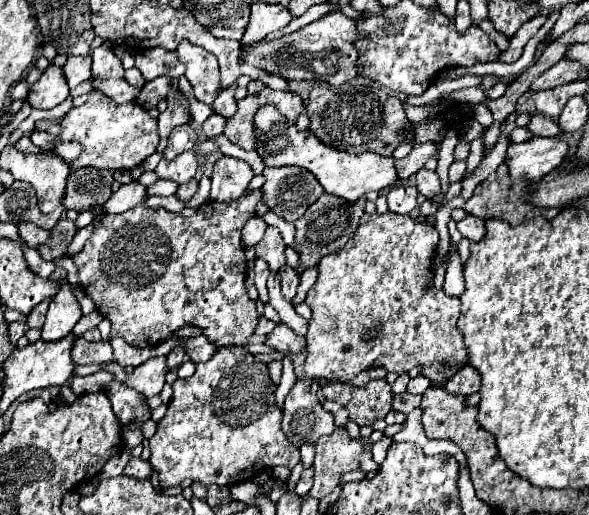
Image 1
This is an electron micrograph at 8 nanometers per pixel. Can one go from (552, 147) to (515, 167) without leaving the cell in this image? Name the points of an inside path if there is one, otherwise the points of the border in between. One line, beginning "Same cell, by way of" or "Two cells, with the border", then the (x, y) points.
Same cell, by way of (534, 149)

